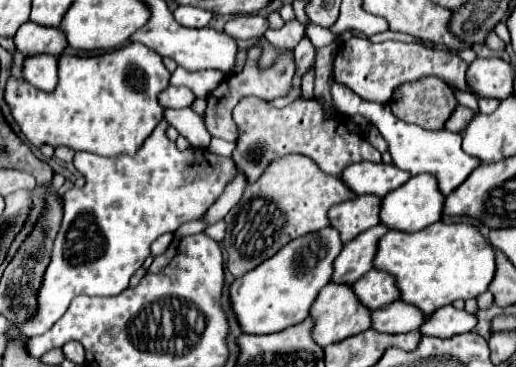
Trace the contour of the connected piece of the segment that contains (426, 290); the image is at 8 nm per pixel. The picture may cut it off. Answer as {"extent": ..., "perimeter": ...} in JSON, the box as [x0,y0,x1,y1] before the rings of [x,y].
{"extent":[373,222,495,316],"perimeter":[[[435,222],[413,234],[387,232],[377,244],[373,268],[391,274],[399,288],[399,300],[417,306],[427,316],[427,310],[439,310],[457,298],[483,294],[495,274],[495,252],[477,228]]]}

